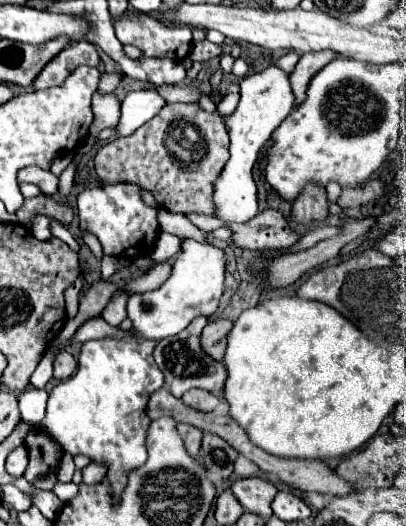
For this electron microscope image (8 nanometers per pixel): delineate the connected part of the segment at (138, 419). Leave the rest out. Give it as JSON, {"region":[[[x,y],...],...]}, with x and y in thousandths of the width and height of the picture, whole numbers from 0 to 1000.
{"region":[[[335,629],[300,644],[212,648],[187,709],[123,743],[113,793],[99,804],[163,861],[197,861],[227,876],[261,880],[286,945],[310,922],[310,903],[360,880],[355,842],[369,808],[360,766],[369,747],[404,732],[404,713],[374,679],[379,660],[384,648],[365,648]]]}

